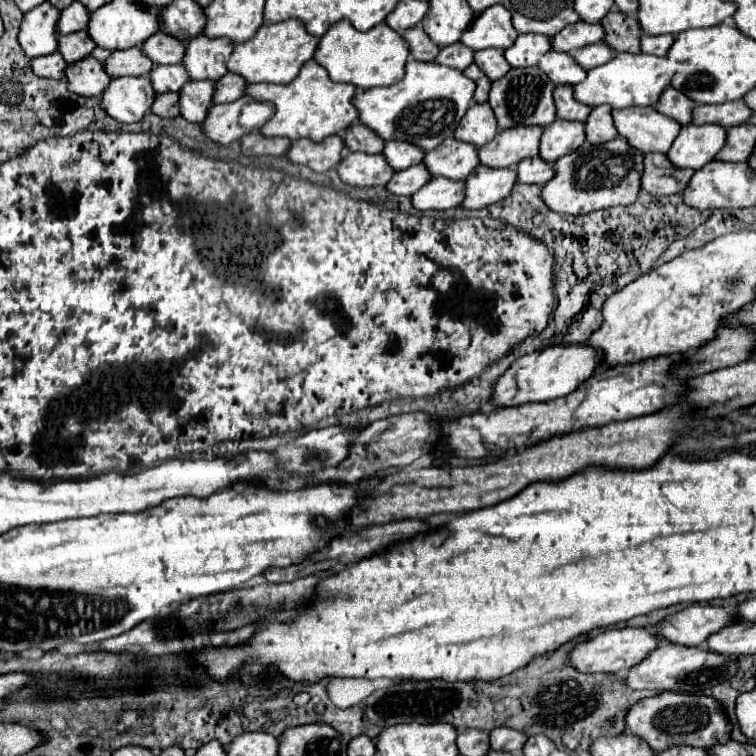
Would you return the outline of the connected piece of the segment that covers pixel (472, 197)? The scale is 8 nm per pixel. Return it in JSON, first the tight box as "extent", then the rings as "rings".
{"extent":[460,165,516,209],"rings":[[[478,165],[478,169],[474,169],[474,173],[470,173],[470,177],[466,177],[464,183],[466,183],[466,193],[460,207],[484,209],[510,195],[512,187],[516,185],[516,171],[490,169],[490,167]]]}

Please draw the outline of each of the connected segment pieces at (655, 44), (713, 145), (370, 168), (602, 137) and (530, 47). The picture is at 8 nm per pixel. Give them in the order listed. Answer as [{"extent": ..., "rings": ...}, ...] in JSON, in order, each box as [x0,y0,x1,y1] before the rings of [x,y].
[{"extent":[642,35,674,57],"rings":[[[666,35],[666,37],[642,37],[642,51],[644,53],[658,53],[660,57],[664,57],[670,49],[670,45],[674,43],[674,35]]]},{"extent":[666,125,726,171],"rings":[[[686,125],[680,129],[680,135],[666,155],[674,167],[698,171],[698,167],[714,159],[724,139],[726,131],[718,125]]]},{"extent":[336,153,394,187],"rings":[[[346,153],[336,167],[338,177],[352,187],[376,187],[386,185],[394,175],[394,169],[386,165],[382,155]]]},{"extent":[584,105,618,145],"rings":[[[610,105],[594,107],[584,125],[586,125],[586,141],[592,145],[600,145],[618,137],[614,121],[612,121]]]},{"extent":[504,33,550,67],"rings":[[[524,33],[518,35],[514,45],[504,51],[506,61],[510,67],[530,67],[538,63],[538,57],[550,51],[550,37],[536,35],[536,33]]]}]

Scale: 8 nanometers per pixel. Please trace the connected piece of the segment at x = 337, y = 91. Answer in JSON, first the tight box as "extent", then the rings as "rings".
{"extent":[244,61,356,143],"rings":[[[306,61],[298,73],[298,77],[286,85],[274,83],[254,83],[244,91],[248,97],[256,101],[266,101],[274,105],[274,117],[262,125],[260,135],[264,137],[288,137],[288,139],[310,139],[314,143],[344,131],[356,117],[356,109],[350,103],[354,95],[354,85],[338,85],[326,77],[326,71],[318,67],[316,61]]]}

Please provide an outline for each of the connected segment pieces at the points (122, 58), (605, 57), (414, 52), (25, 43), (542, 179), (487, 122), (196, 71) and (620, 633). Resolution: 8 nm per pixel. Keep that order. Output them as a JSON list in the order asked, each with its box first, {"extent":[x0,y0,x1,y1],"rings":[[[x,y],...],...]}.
[{"extent":[104,47,152,77],"rings":[[[130,47],[124,51],[114,51],[106,61],[104,69],[108,77],[124,77],[124,75],[148,75],[152,69],[152,61],[142,55],[140,47]]]},{"extent":[570,41,614,69],"rings":[[[600,41],[600,43],[594,43],[594,45],[586,45],[582,49],[576,49],[570,55],[574,57],[574,61],[582,69],[594,69],[594,67],[610,61],[610,57],[614,57],[614,51],[608,45],[604,45],[604,41]]]},{"extent":[402,25,440,61],"rings":[[[420,25],[404,31],[402,39],[406,41],[406,45],[410,49],[410,55],[418,61],[434,61],[434,57],[440,51],[440,47],[432,43],[432,39],[424,33],[424,29]]]},{"extent":[18,1,60,57],"rings":[[[48,1],[24,13],[18,31],[18,43],[26,53],[26,57],[50,55],[58,49],[58,33],[56,33],[58,15],[60,11],[54,9]]]},{"extent":[516,157,554,185],"rings":[[[530,157],[518,163],[516,171],[518,171],[518,183],[528,183],[528,185],[544,185],[550,177],[554,177],[552,165],[542,161],[540,157]]]},{"extent":[454,103,498,147],"rings":[[[474,103],[462,117],[462,121],[454,133],[454,139],[480,147],[486,141],[492,141],[496,133],[498,133],[498,123],[494,121],[494,113],[492,113],[490,105]]]},{"extent":[182,35,234,81],"rings":[[[198,35],[186,43],[186,53],[182,65],[190,79],[210,79],[218,81],[218,77],[226,75],[226,61],[234,49],[234,43],[226,37],[210,39]]]},{"extent":[568,627,658,673],"rings":[[[624,627],[624,629],[610,629],[594,639],[580,641],[568,653],[568,665],[580,669],[582,673],[612,673],[612,671],[626,671],[634,667],[642,657],[646,657],[652,649],[658,647],[658,639],[642,627]]]}]

